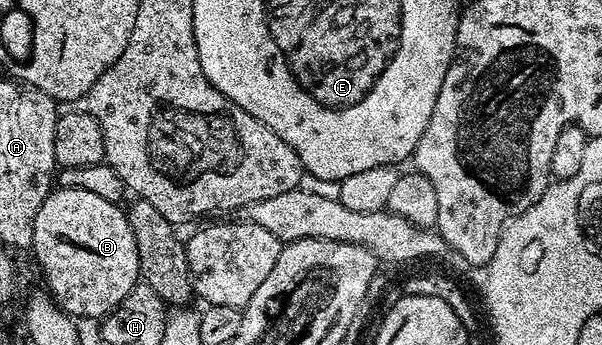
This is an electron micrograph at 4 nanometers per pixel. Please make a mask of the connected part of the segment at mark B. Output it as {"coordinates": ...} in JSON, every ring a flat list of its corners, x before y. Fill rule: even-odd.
{"coordinates":[[57,187,50,190,35,216,31,254,37,258,37,263,49,282,48,294,61,310,81,321,97,321,108,315,141,279,139,249,135,249,135,237,128,214,118,204,103,201,103,197,98,197,96,193,87,193,87,189]]}

